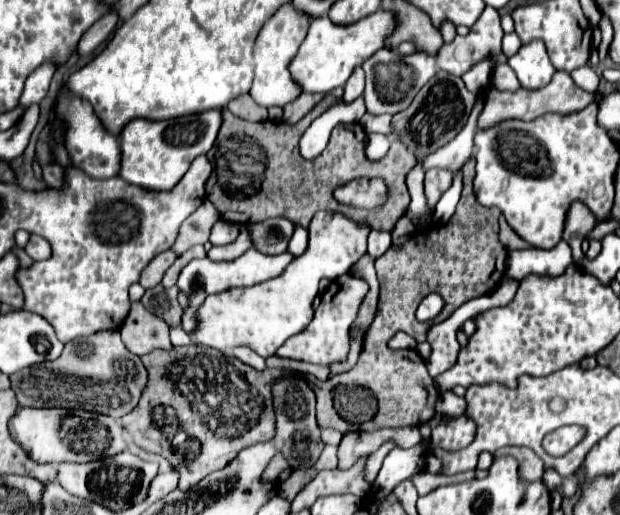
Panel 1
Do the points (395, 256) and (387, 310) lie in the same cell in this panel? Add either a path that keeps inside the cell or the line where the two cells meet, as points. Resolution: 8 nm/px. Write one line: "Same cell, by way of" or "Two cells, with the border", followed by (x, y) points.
Same cell, by way of (394, 283)

